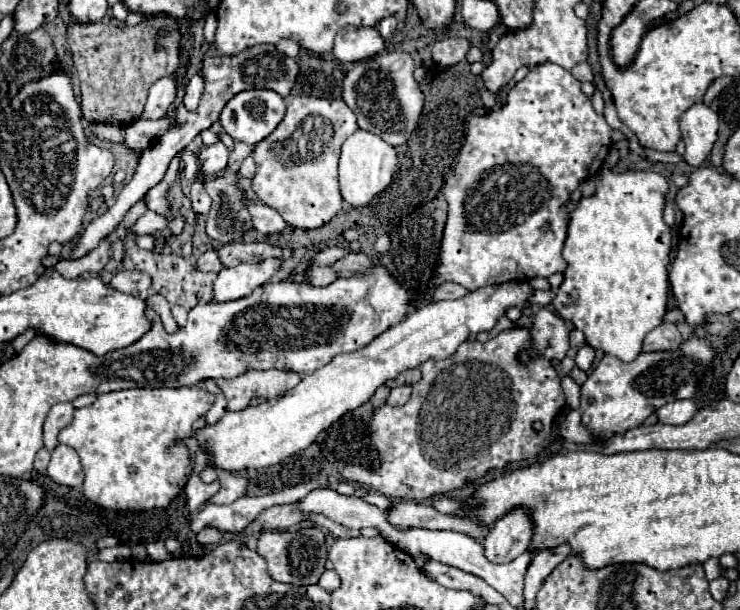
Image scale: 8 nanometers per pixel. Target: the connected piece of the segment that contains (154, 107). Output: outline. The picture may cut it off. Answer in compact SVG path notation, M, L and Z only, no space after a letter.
M173 77L159 79L149 91L143 119L161 119L167 113L173 99L175 99L175 79Z

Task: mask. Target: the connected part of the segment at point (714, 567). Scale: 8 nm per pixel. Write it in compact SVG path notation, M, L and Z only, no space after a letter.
M715 557L707 559L703 567L705 567L705 573L707 573L707 579L709 579L709 581L721 577L721 573L723 573L723 569L721 569L721 565L719 565L719 559L715 559Z

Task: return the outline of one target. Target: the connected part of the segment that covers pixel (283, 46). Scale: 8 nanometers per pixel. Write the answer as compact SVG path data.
M283 39L281 43L277 43L277 49L279 49L281 53L289 55L289 57L297 57L299 51L301 51L301 47L299 47L295 41L291 41L291 39Z

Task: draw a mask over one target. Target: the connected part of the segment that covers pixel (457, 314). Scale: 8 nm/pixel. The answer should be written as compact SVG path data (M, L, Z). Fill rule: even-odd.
M501 283L477 289L455 301L435 301L421 309L407 313L407 317L389 327L369 345L353 353L341 353L325 367L303 375L301 383L283 395L277 395L261 405L249 405L241 411L227 411L215 425L205 425L193 435L181 439L191 453L193 473L209 465L223 471L263 469L271 467L293 453L309 447L317 435L343 417L347 411L357 409L381 387L385 381L397 377L401 371L419 367L425 359L447 359L453 351L479 331L489 331L505 309L529 303L533 289L529 283Z

